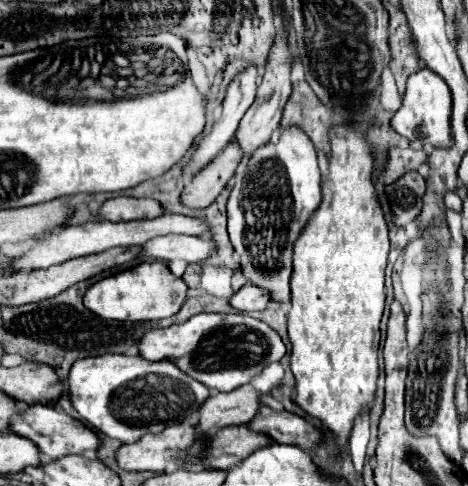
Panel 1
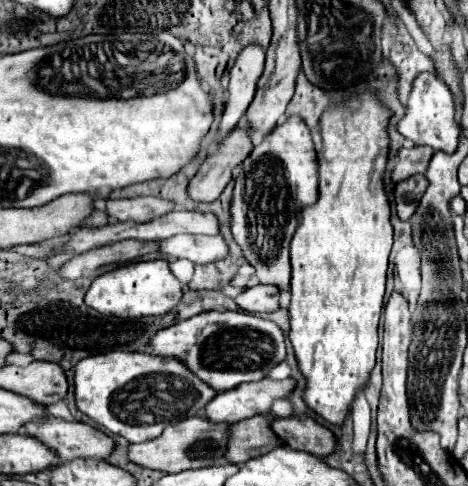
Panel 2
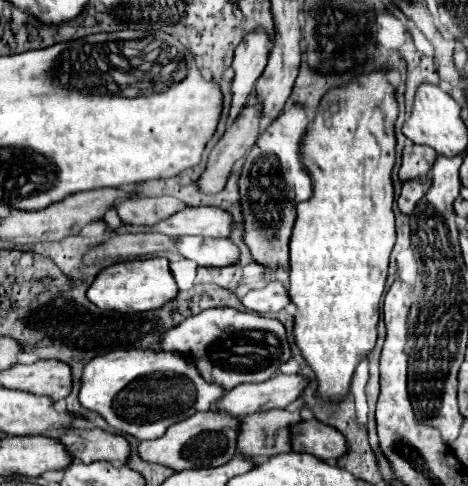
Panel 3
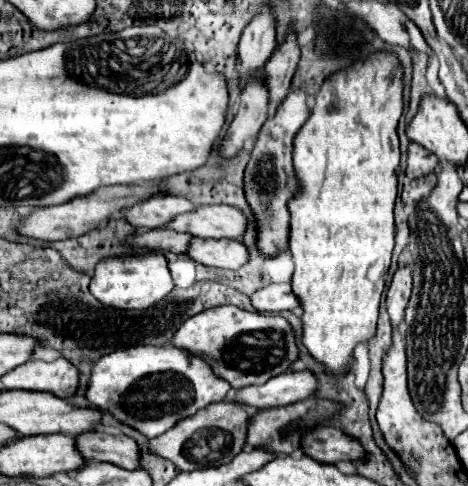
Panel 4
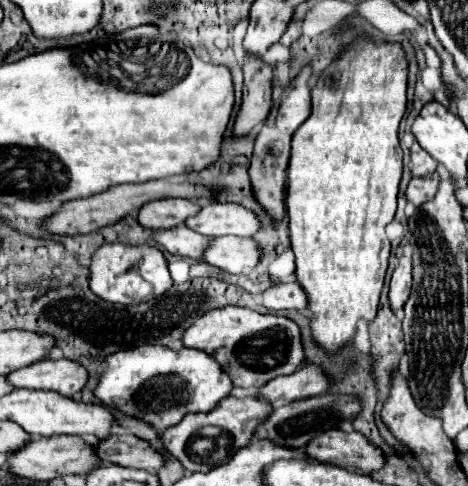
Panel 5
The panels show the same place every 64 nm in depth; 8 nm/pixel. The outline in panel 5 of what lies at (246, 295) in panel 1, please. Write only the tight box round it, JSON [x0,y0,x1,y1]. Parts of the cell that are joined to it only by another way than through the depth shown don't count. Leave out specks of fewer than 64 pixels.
[260,282,308,312]

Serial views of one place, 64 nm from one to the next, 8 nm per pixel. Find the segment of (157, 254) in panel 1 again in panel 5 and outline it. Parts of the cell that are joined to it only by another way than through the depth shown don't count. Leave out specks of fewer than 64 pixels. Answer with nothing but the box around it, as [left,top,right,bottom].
[202,236,260,274]

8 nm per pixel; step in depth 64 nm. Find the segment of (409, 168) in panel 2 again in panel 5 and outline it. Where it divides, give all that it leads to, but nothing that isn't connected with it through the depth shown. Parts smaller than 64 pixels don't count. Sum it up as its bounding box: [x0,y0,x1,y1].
[410,142,438,178]

